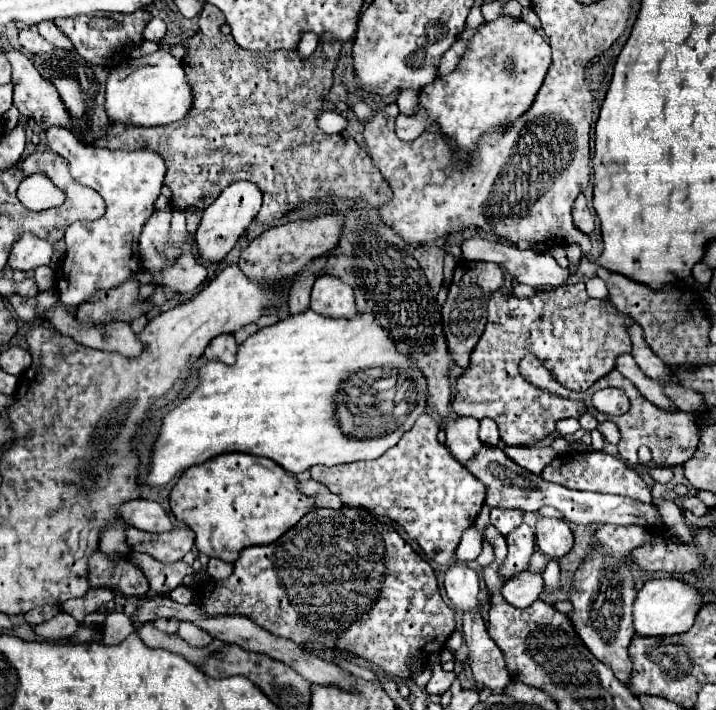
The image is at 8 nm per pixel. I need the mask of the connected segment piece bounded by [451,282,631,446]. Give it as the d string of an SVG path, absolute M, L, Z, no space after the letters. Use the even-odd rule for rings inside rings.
M583 282L565 284L561 288L555 288L553 292L549 290L537 292L533 298L521 298L521 300L511 298L503 290L497 290L491 294L487 310L489 310L489 318L485 332L471 352L469 366L457 378L455 398L451 406L459 416L473 416L477 420L483 418L495 420L501 432L501 440L507 446L535 444L555 432L549 430L551 414L539 414L539 398L533 396L533 386L527 380L523 380L523 376L519 374L519 362L523 356L527 354L537 356L559 384L575 392L585 392L593 382L597 382L599 378L603 378L607 372L615 368L615 358L619 354L631 352L631 338L627 334L627 328L623 328L623 320L617 318L615 306L605 300L589 298Z

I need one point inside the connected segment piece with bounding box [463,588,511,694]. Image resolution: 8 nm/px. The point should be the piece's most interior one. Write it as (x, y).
(487, 663)

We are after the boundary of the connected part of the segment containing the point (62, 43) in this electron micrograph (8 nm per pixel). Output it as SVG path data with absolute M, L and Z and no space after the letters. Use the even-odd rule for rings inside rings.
M51 20L39 22L37 28L39 28L39 34L41 34L45 40L49 40L55 48L63 48L63 50L71 50L71 48L73 48L71 40L69 40Z

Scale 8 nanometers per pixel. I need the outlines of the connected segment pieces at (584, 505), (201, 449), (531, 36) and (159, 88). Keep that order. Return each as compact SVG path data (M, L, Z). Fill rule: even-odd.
M483 446L481 452L469 460L467 470L479 478L485 484L487 498L485 504L489 508L515 508L515 510L525 510L525 512L537 512L541 506L555 506L565 514L565 520L575 522L575 524L619 524L619 526L645 526L645 528L663 528L665 522L657 510L655 504L645 504L627 496L613 496L613 494L599 494L599 492L579 492L579 490L569 490L559 484L549 484L541 480L541 476L527 472L525 468L513 464L505 456L501 448L489 448Z
M305 310L301 314L289 314L273 326L259 328L249 340L239 346L237 362L233 366L221 362L207 362L205 366L201 366L199 388L163 418L161 436L153 446L153 462L147 484L165 486L173 476L187 470L189 466L203 464L205 460L225 452L265 456L291 474L305 472L317 464L337 466L379 458L399 442L401 432L389 432L389 436L379 436L377 440L357 440L353 436L345 436L335 414L337 392L341 390L341 383L353 372L357 372L357 368L391 364L391 360L399 360L399 352L393 338L381 324L377 324L375 312L371 310L357 312L357 316L353 316L351 320L329 318L313 310Z
M499 16L497 20L493 20L493 22L485 22L485 24L481 24L481 26L477 28L475 36L469 40L469 48L467 48L467 52L461 56L457 68L455 68L451 74L447 74L447 76L437 76L431 84L427 84L427 86L419 92L419 112L421 112L423 116L437 116L437 124L443 128L443 134L449 136L449 140L455 142L459 150L463 150L463 152L473 152L475 146L477 146L477 140L479 140L487 130L497 128L499 124L505 124L505 122L513 122L513 120L517 120L525 110L529 110L529 106L531 106L533 100L535 100L537 90L539 90L541 84L543 84L543 78L545 78L545 74L547 74L549 64L551 64L551 46L549 46L539 34L537 34L537 30L535 30L533 26L529 26L527 22L517 20L517 18L513 20L511 16Z
M163 48L115 68L107 78L105 98L105 110L109 120L133 126L171 124L185 118L193 106L193 92L185 78L183 64Z

